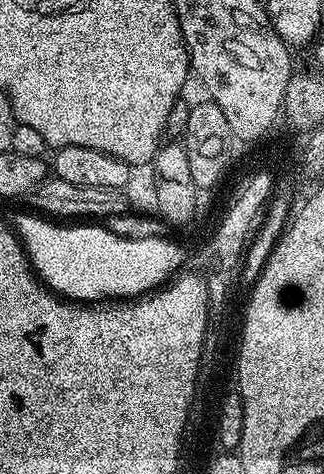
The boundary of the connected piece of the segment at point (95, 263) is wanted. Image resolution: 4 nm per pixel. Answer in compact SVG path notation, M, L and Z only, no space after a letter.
M38 213L22 215L18 219L16 234L23 247L30 266L49 290L70 301L129 301L161 288L183 270L186 255L182 247L162 235L129 239L110 231L109 226L86 227L90 225L63 225L51 221Z

